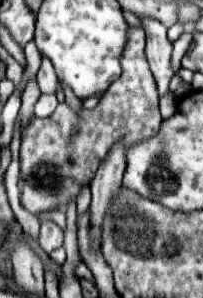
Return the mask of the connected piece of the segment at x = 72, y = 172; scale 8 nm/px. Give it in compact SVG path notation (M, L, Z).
M128 24L128 44L124 46L120 64L122 76L106 90L96 108L76 112L64 102L58 104L52 116L34 118L26 128L20 146L20 190L22 206L28 212L40 214L44 210L56 210L66 206L70 198L76 198L80 186L92 180L116 140L122 140L128 148L158 132L162 116L158 112L156 82L144 56L142 28Z

